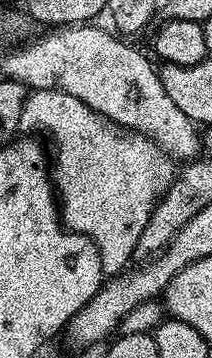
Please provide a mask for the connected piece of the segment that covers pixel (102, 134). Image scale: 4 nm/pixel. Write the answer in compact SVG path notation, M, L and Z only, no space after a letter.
M35 89L26 98L20 125L23 130L43 129L54 136L59 149L56 193L60 198L60 220L69 232L91 237L102 260L103 274L116 275L126 267L124 265L130 256L135 256L138 240L153 214L154 206L172 180L172 161L146 134L117 125L97 108L89 109L88 106L86 101L60 89Z

